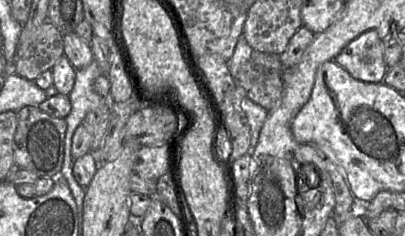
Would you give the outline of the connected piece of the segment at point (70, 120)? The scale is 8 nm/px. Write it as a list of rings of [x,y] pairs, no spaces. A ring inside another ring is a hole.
[[[96,60],[82,69],[76,69],[76,77],[73,89],[68,94],[71,102],[71,111],[65,117],[67,131],[65,136],[65,159],[59,177],[68,181],[70,190],[81,211],[82,200],[85,195],[85,187],[80,186],[72,175],[72,165],[75,159],[72,157],[71,141],[76,128],[82,123],[86,114],[103,105],[112,105],[109,94],[105,97],[100,96],[93,90],[94,80],[102,75]]]

